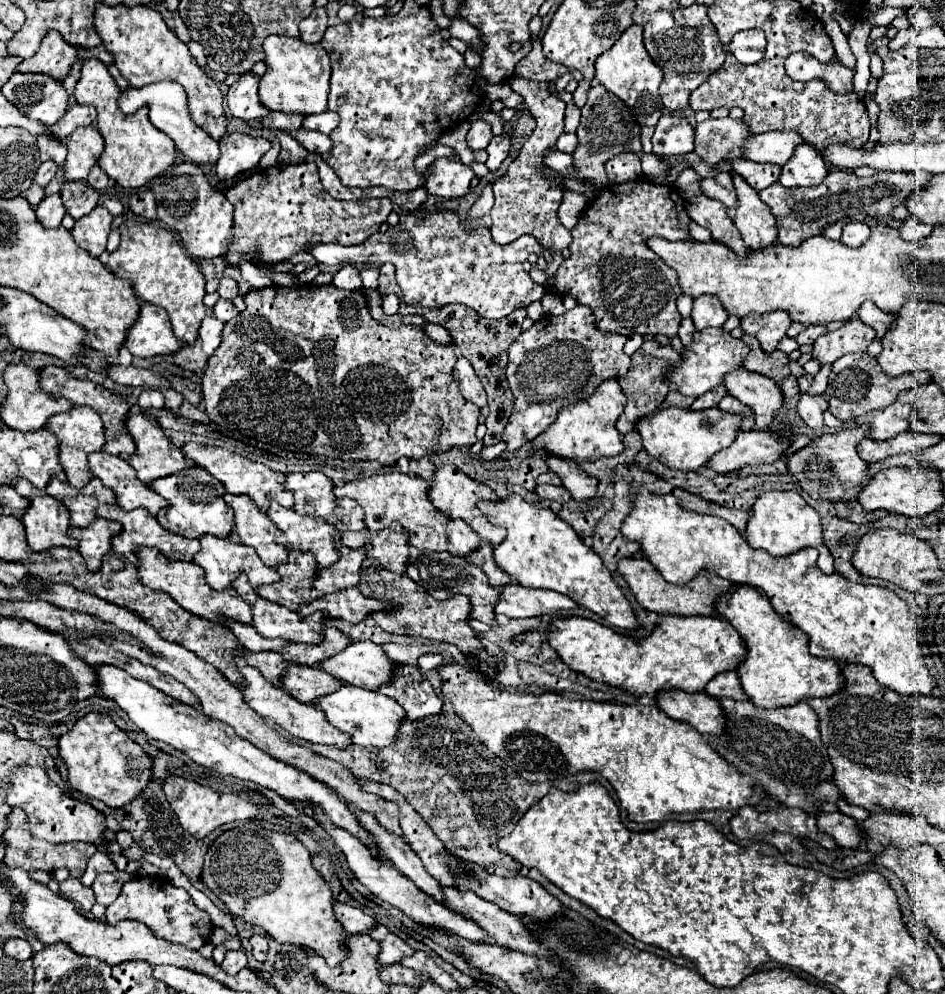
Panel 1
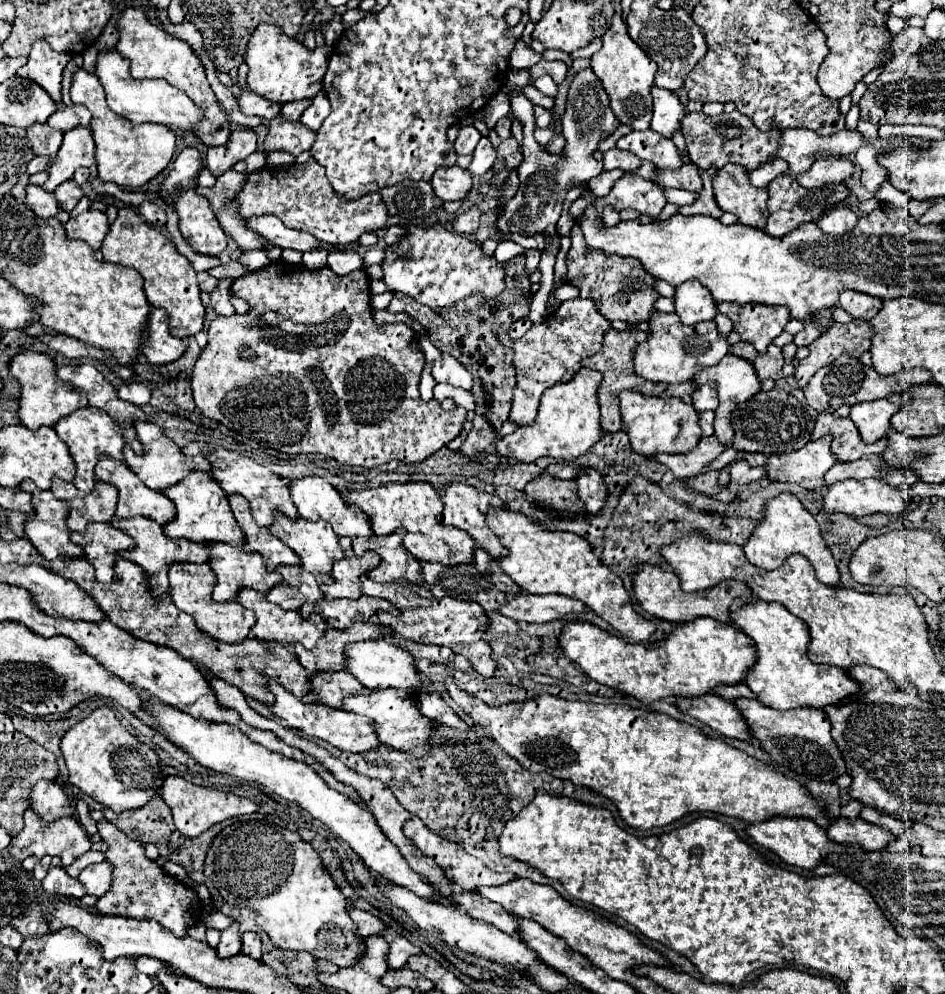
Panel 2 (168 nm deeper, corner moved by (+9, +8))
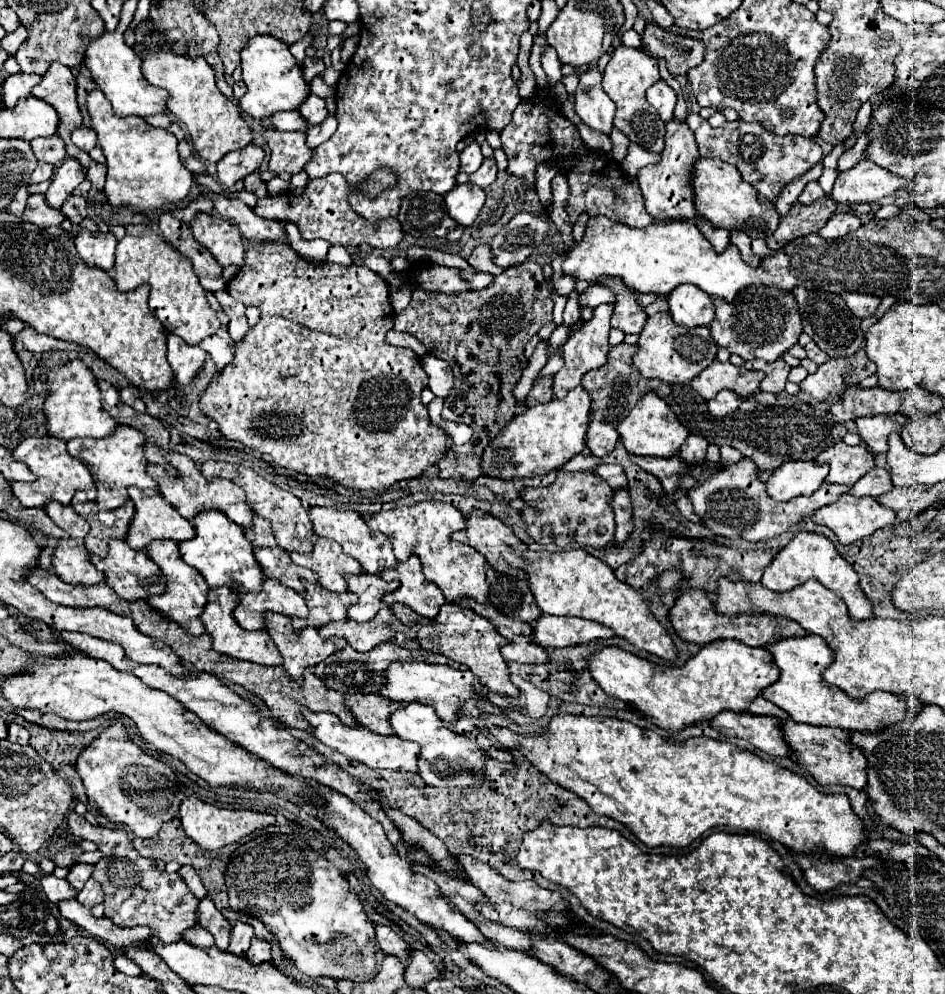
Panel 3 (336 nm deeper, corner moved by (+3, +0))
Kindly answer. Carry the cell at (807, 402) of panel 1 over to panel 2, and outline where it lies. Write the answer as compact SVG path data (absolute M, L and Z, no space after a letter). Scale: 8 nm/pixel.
M822 412L818 416L812 440L820 440L824 434L832 436L830 450L840 462L852 462L866 454L882 454L886 448L884 440L878 440L874 444L864 444L852 420L834 418L830 412Z

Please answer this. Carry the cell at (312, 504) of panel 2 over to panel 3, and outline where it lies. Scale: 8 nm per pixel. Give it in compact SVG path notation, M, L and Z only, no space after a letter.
M312 506L310 512L308 512L308 518L310 518L310 522L314 526L314 532L318 536L334 538L344 548L344 554L356 558L364 566L366 572L378 574L380 570L390 568L390 566L396 564L390 540L382 532L372 532L366 526L366 522L360 518L358 512L354 512L354 510L340 510L340 508L332 508L332 506Z

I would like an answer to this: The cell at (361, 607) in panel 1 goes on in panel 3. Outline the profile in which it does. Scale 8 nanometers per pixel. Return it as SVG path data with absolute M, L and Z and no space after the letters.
M382 608L378 610L378 614L370 620L370 622L354 622L354 620L344 620L344 622L330 622L326 626L320 628L322 636L342 636L346 638L346 642L358 650L358 652L368 652L374 646L378 646L380 642L392 640L396 632L408 632L410 638L416 638L416 632L410 630L408 626L404 626L390 608Z

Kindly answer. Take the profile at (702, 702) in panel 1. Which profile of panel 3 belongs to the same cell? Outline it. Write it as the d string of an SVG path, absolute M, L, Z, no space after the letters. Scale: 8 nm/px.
M722 712L710 720L710 726L728 738L742 738L770 756L788 756L790 748L780 732L780 718L754 716L748 712Z

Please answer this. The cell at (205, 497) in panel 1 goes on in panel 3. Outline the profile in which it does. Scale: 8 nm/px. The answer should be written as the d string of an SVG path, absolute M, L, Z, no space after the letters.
M204 510L192 518L196 536L192 540L180 542L180 554L186 560L186 564L194 566L208 586L228 586L228 588L238 588L246 592L258 592L264 580L262 568L258 566L252 546L244 536L242 526L230 522L226 514L218 510Z

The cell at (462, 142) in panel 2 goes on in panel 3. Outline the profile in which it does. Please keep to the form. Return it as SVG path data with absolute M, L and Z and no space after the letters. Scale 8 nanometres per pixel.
M472 140L460 154L460 168L466 172L466 174L472 174L480 168L484 156L480 152L480 144L476 140Z

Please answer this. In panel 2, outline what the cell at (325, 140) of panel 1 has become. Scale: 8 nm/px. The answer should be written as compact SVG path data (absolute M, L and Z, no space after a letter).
M274 118L264 140L264 154L270 152L290 152L298 156L304 150L310 150L316 140L316 132L302 126L302 122L290 122L286 118Z

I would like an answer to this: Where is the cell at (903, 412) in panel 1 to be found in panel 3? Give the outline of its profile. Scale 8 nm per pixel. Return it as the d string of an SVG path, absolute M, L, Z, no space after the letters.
M878 414L856 418L856 428L870 452L888 452L888 436L892 432L900 432L906 424L908 416L904 414Z

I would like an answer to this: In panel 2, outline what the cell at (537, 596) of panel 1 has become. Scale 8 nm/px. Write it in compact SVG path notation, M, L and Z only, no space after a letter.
M520 592L516 598L512 598L506 606L500 608L502 616L508 616L516 622L528 622L528 624L544 624L552 620L560 620L566 614L578 614L584 612L586 606L574 598L564 598L560 594L524 594Z

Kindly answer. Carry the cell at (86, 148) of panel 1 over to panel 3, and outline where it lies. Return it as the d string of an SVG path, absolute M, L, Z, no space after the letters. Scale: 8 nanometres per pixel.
M66 158L54 178L52 178L52 184L46 192L46 200L52 208L60 208L62 202L72 194L72 190L86 178L86 172L82 170L82 164L76 160L76 158Z

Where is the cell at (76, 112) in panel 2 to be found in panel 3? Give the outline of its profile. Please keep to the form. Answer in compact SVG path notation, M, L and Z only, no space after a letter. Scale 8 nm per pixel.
M80 126L78 130L74 130L72 134L72 142L84 150L84 152L90 152L94 146L96 146L96 132L92 128L86 128L86 126Z

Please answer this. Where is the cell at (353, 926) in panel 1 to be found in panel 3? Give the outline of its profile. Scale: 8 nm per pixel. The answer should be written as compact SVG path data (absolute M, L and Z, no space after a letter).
M376 924L376 942L378 942L378 946L380 946L380 950L384 954L394 954L402 962L408 962L410 948L408 948L408 944L398 934L394 934L392 928Z

